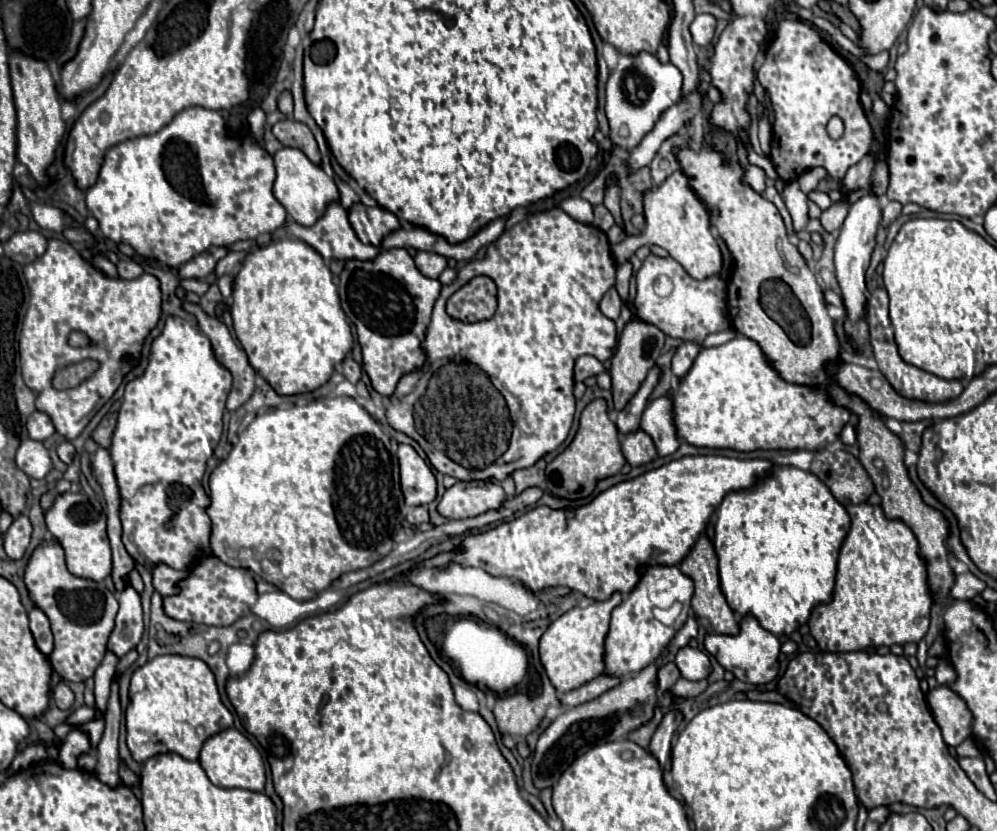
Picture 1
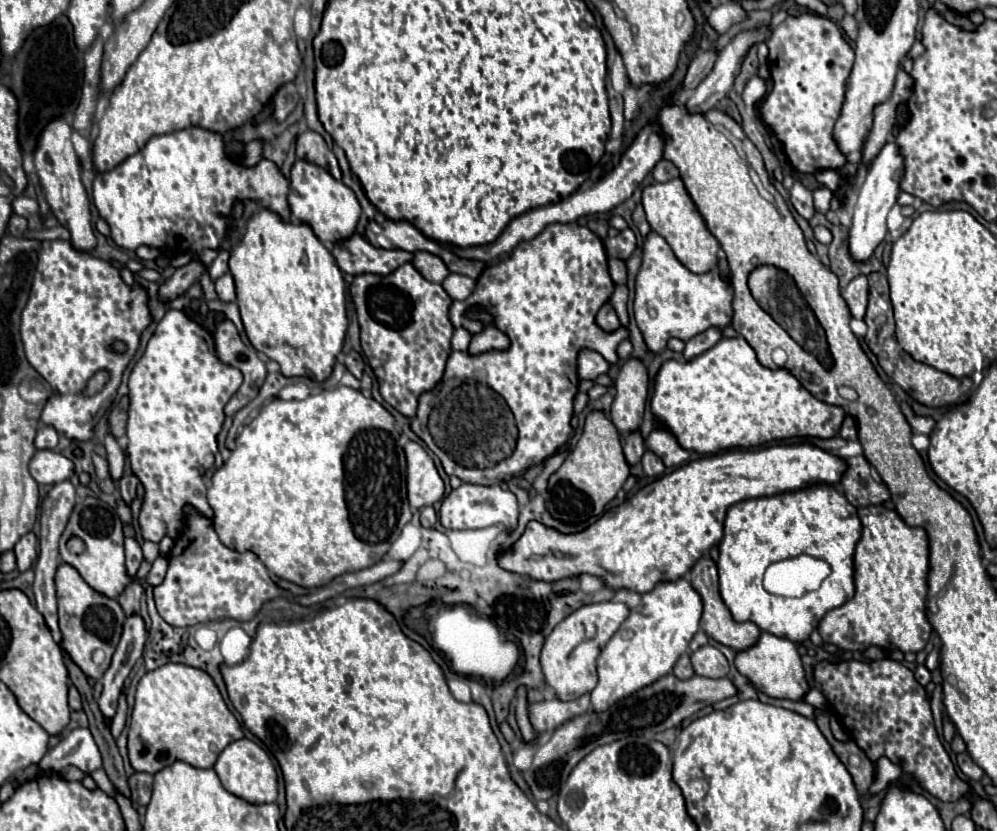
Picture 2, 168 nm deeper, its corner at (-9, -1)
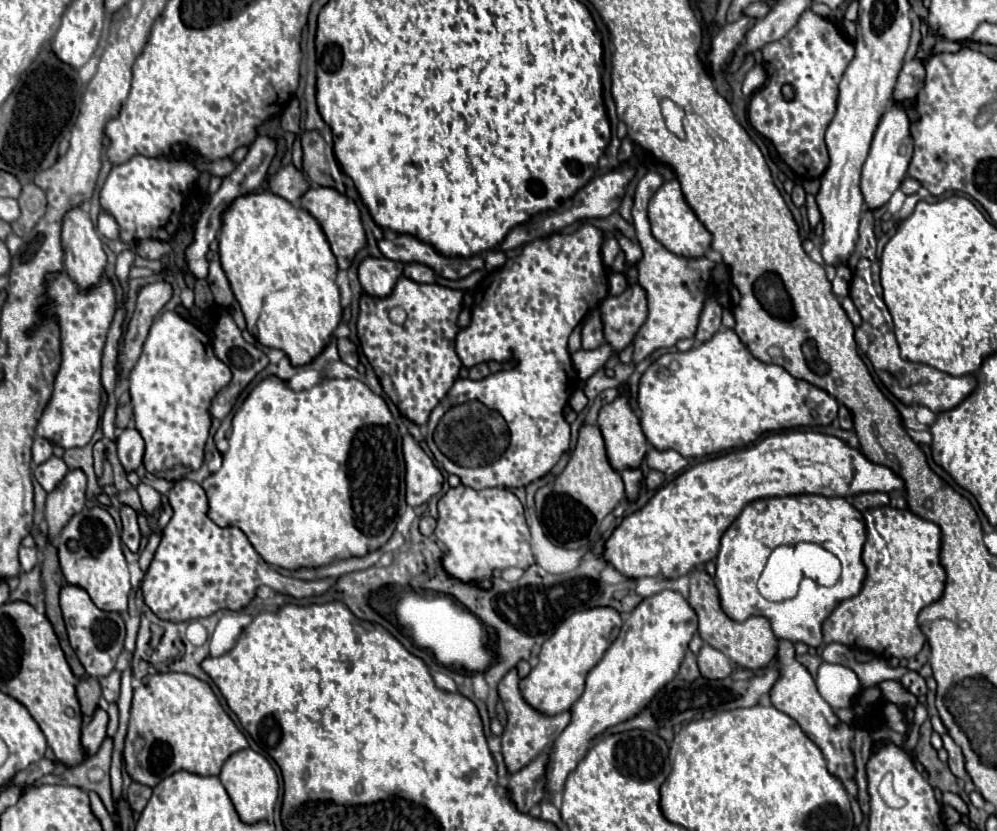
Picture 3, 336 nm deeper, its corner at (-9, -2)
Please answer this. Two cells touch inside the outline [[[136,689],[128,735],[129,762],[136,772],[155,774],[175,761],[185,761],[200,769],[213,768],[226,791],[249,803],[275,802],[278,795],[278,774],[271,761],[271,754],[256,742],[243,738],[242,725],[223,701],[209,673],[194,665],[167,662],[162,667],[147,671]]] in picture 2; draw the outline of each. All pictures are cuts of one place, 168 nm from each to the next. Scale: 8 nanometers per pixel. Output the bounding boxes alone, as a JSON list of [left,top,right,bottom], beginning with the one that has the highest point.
[[128,662,244,774],[212,738,278,803]]

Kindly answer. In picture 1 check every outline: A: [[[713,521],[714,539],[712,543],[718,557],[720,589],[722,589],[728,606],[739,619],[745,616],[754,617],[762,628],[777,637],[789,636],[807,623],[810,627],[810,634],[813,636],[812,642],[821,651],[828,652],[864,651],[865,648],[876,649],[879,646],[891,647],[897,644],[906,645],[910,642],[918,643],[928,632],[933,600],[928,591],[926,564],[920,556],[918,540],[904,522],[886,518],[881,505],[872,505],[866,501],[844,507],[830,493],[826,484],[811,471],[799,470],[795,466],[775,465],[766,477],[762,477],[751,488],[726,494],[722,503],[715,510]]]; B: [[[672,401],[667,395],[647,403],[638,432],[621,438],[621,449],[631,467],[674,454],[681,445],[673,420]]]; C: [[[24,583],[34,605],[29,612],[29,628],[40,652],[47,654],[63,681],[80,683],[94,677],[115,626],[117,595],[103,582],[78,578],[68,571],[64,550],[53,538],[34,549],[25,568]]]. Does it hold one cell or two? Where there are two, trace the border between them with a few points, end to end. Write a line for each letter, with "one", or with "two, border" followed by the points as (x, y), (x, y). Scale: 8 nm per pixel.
A: two, border (845, 507), (850, 526), (839, 549), (832, 596), (810, 612), (807, 622)
B: two, border (641, 430), (651, 439), (659, 455)
C: two, border (34, 605), (45, 613), (49, 622), (53, 647), (48, 655)

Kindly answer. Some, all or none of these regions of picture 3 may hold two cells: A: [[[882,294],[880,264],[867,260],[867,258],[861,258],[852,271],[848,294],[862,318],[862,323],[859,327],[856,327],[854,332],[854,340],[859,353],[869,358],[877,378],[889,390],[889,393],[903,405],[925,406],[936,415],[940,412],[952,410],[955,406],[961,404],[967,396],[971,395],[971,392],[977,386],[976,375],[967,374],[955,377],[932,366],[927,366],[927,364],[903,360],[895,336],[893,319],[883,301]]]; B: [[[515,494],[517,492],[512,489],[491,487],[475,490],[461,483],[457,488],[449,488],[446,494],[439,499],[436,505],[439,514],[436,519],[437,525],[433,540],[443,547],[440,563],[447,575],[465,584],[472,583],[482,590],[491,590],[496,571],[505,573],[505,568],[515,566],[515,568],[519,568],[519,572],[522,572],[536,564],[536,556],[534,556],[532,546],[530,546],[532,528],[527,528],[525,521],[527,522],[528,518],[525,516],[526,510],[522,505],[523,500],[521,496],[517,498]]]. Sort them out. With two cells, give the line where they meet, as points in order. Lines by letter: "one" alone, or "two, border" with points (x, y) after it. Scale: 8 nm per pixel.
A: one
B: one

